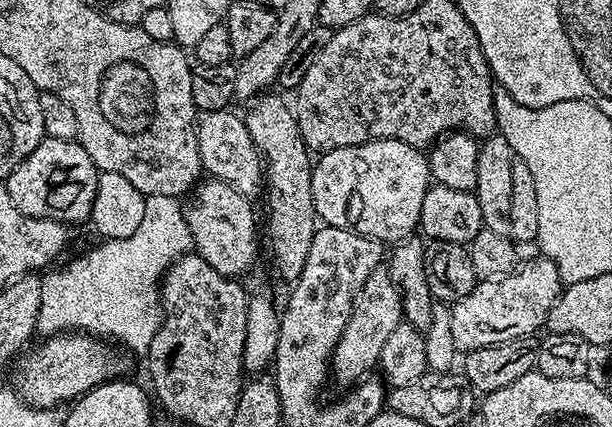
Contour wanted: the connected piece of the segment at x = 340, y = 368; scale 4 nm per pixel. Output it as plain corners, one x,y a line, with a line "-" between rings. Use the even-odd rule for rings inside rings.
386,268
374,269
369,279
361,283
353,299
349,323
345,323
345,331
331,356
330,376
334,380
336,377
341,384
347,385
346,387
364,380
378,366
381,347
385,347
389,335
402,320
404,320
403,300
399,288
393,283
391,274

